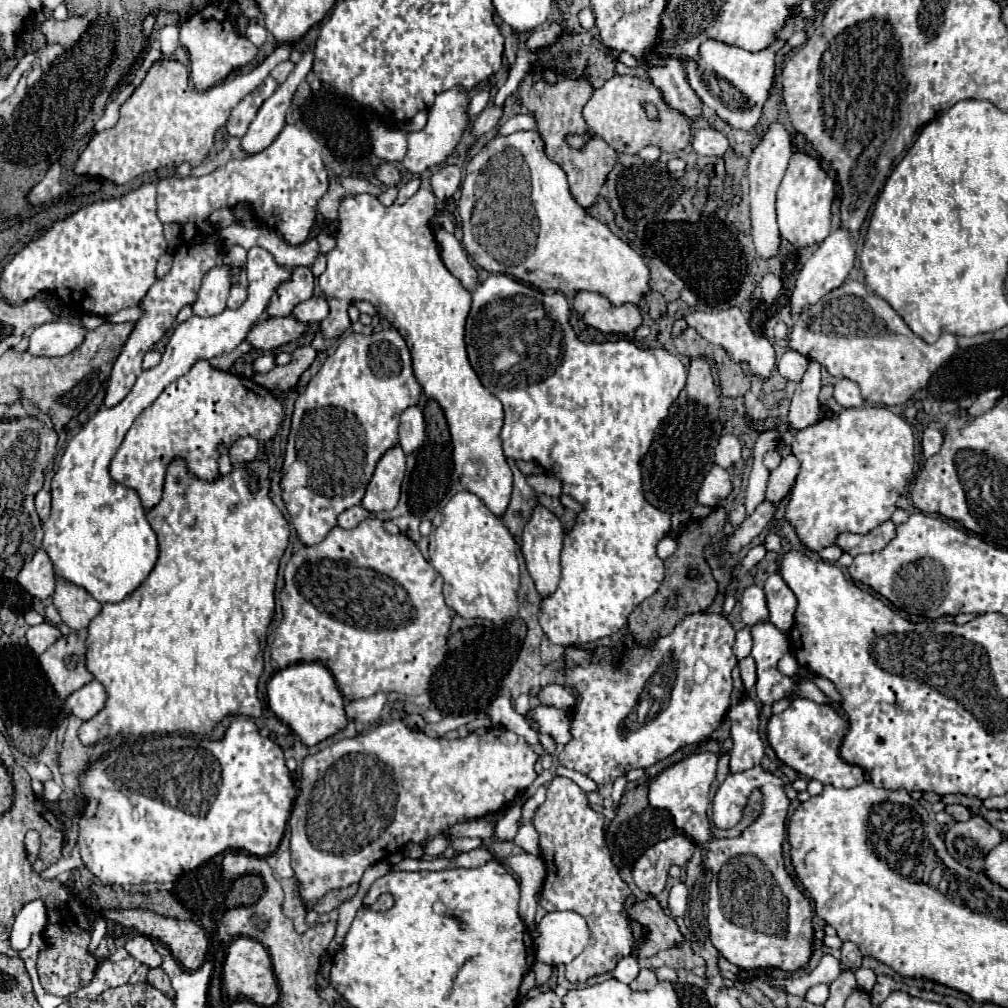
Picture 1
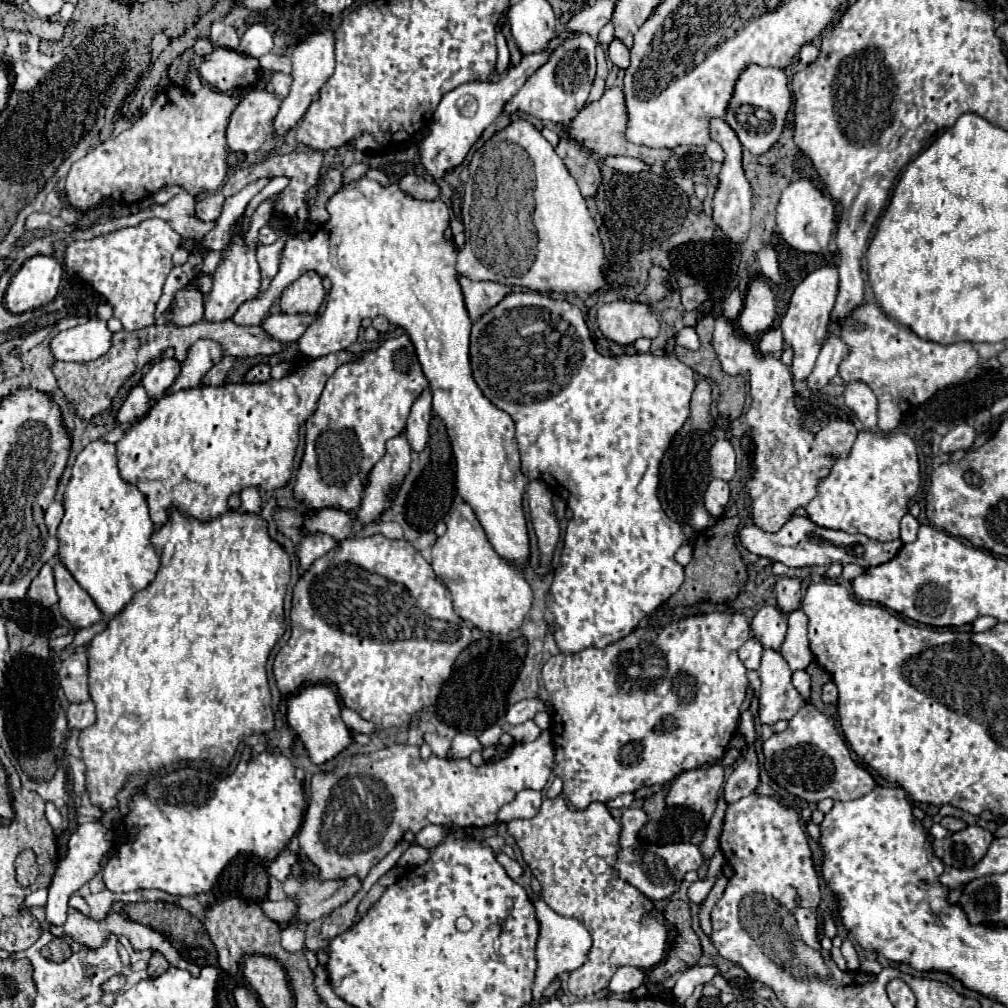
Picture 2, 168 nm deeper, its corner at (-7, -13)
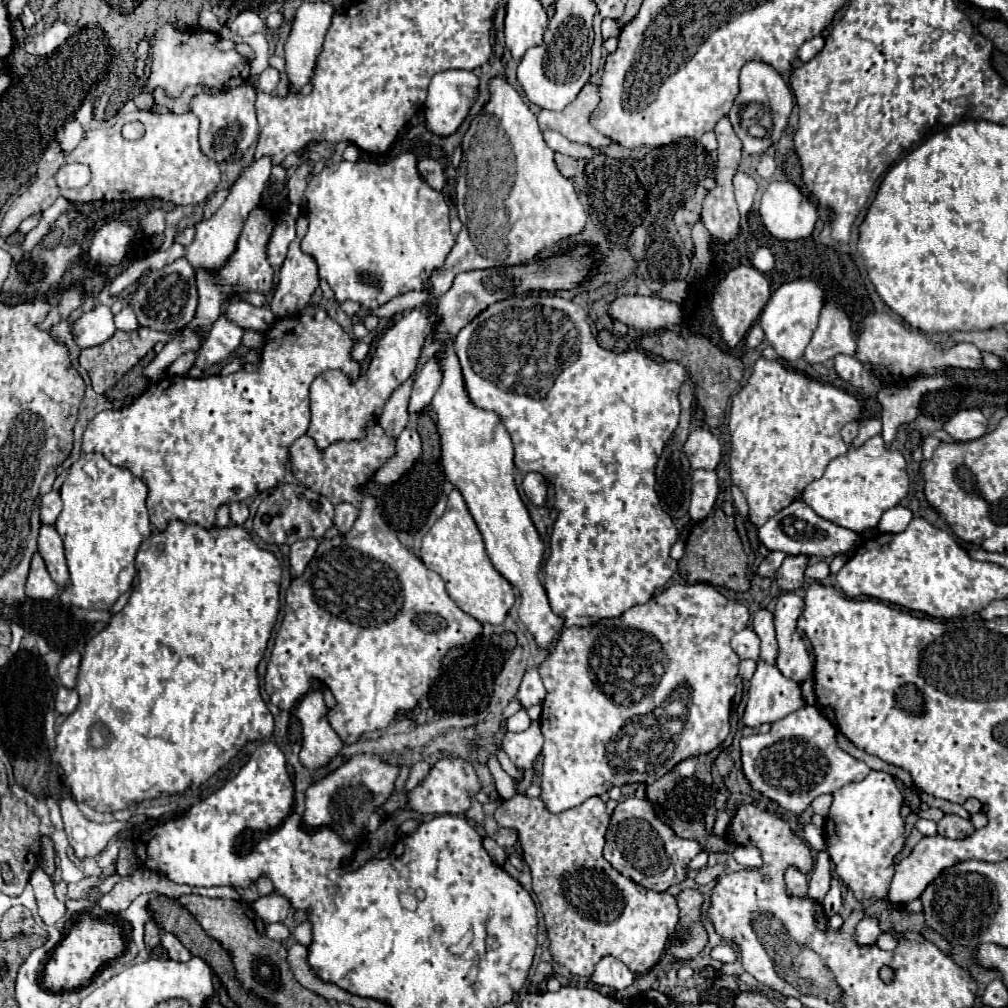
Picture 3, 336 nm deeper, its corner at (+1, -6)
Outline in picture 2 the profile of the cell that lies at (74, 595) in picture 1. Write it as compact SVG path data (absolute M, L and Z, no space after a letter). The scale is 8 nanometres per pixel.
M55 564L55 586L59 596L59 610L73 628L89 628L103 620L101 610L93 598L75 582L63 564Z

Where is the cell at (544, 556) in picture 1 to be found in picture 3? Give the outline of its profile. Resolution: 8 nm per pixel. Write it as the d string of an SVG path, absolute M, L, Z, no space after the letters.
M527 473L523 479L523 491L525 495L533 501L533 505L541 507L545 503L545 495L547 495L547 481L541 473Z

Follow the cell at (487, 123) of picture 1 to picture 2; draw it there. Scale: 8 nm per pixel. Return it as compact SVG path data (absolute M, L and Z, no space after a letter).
M575 36L573 40L567 40L547 64L543 64L529 80L523 84L523 88L505 104L503 112L507 116L513 116L517 112L535 116L543 122L565 122L577 116L577 112L585 106L585 100L589 96L589 88L595 78L595 38L591 36Z

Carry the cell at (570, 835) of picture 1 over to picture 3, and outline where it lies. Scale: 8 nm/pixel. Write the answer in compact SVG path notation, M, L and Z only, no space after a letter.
M517 793L515 797L503 801L503 805L495 811L495 821L501 827L513 827L519 833L523 857L533 875L533 893L539 897L541 909L545 913L549 953L555 963L567 967L571 975L591 977L597 961L605 955L617 957L637 975L647 973L659 961L665 943L679 921L677 899L669 893L657 893L637 885L629 877L623 877L617 869L613 869L609 861L603 859L609 815L605 811L605 803L599 797L589 797L579 807L555 815L549 813L537 797L531 799L523 793Z

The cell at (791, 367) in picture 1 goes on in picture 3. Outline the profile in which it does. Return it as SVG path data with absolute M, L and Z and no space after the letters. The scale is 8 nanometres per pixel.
M791 281L781 285L769 299L769 303L765 305L761 317L759 317L759 325L765 331L765 339L769 341L769 345L777 351L777 355L785 361L797 361L799 357L803 357L805 347L809 345L815 329L817 329L817 321L819 321L819 313L821 307L825 303L825 289L815 283L815 281Z

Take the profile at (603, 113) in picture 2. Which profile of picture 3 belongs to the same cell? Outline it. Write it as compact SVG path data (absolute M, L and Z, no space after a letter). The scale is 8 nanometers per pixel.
M587 83L575 101L571 101L563 111L547 111L541 109L539 113L539 127L559 131L565 135L569 141L575 143L585 143L591 147L603 147L609 145L611 141L597 133L591 123L589 123L589 113L597 107L597 85Z

